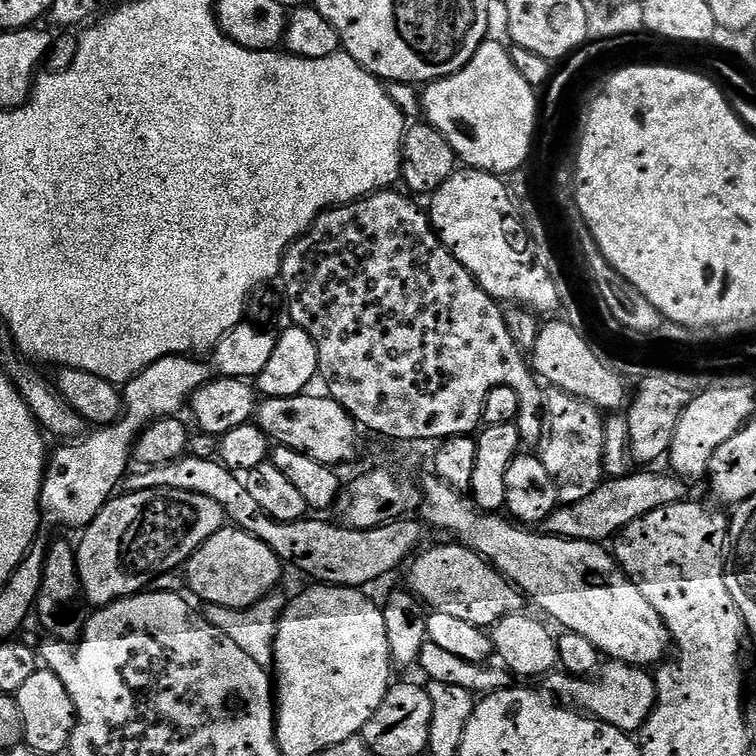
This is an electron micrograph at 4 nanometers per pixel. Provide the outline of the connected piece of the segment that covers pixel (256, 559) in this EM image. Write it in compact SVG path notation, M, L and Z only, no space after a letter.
M225 526L203 544L186 561L186 588L208 606L218 608L251 608L277 591L282 563L274 550L240 527Z

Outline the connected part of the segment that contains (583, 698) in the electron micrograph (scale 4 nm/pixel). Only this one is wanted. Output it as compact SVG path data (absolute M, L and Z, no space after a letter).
M609 659L601 663L598 671L590 676L569 676L557 670L547 677L547 691L561 705L579 710L597 720L606 722L629 734L639 733L656 705L656 678L651 671L620 660Z

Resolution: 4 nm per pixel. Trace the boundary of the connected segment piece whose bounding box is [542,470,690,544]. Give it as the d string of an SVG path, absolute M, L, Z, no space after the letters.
M640 470L632 472L629 476L617 474L605 479L584 500L572 505L561 505L555 512L547 517L542 528L547 535L562 537L565 540L590 541L603 543L604 540L613 539L630 522L658 510L662 506L674 506L685 503L689 499L689 481L677 476L671 471L652 472L656 470Z

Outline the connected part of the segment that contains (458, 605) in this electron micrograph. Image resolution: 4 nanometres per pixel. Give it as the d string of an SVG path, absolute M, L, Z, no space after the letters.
M459 542L448 543L452 544L440 544L429 552L421 551L407 565L407 591L431 611L451 614L462 622L470 622L475 628L488 630L501 617L515 615L518 610L516 603L522 600L520 589L471 548L465 548Z

